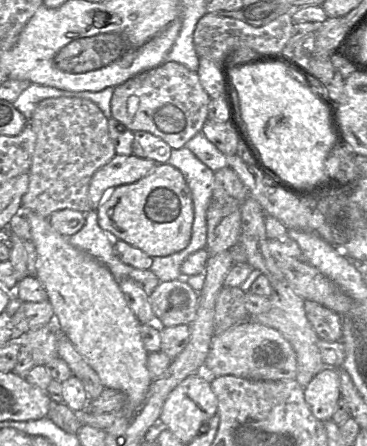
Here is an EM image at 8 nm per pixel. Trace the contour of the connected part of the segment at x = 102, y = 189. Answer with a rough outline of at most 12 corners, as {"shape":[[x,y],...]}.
{"shape":[[115,155],[93,175],[92,210],[110,190],[134,183],[157,165],[150,159]]}

